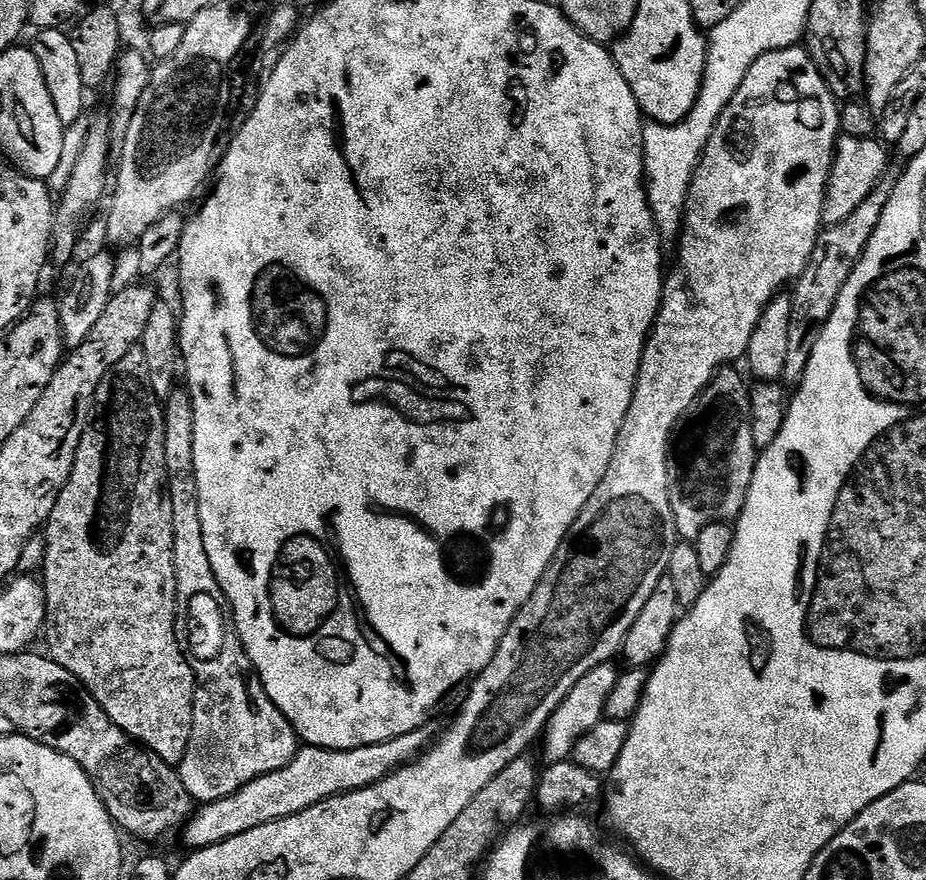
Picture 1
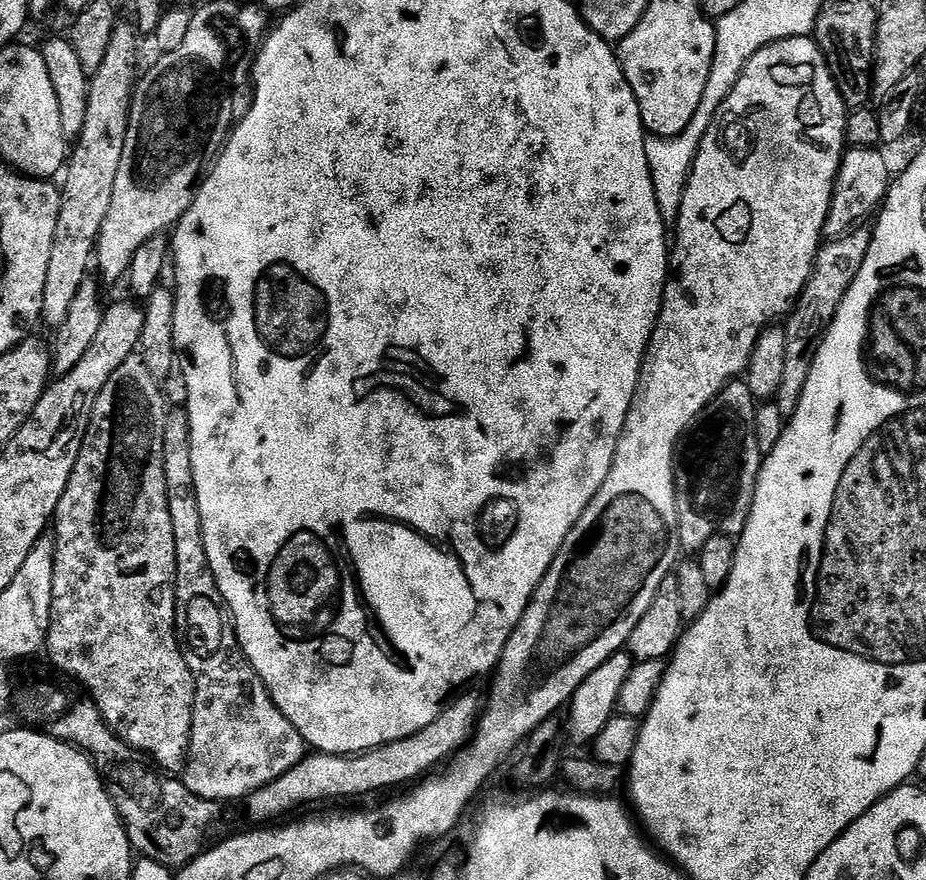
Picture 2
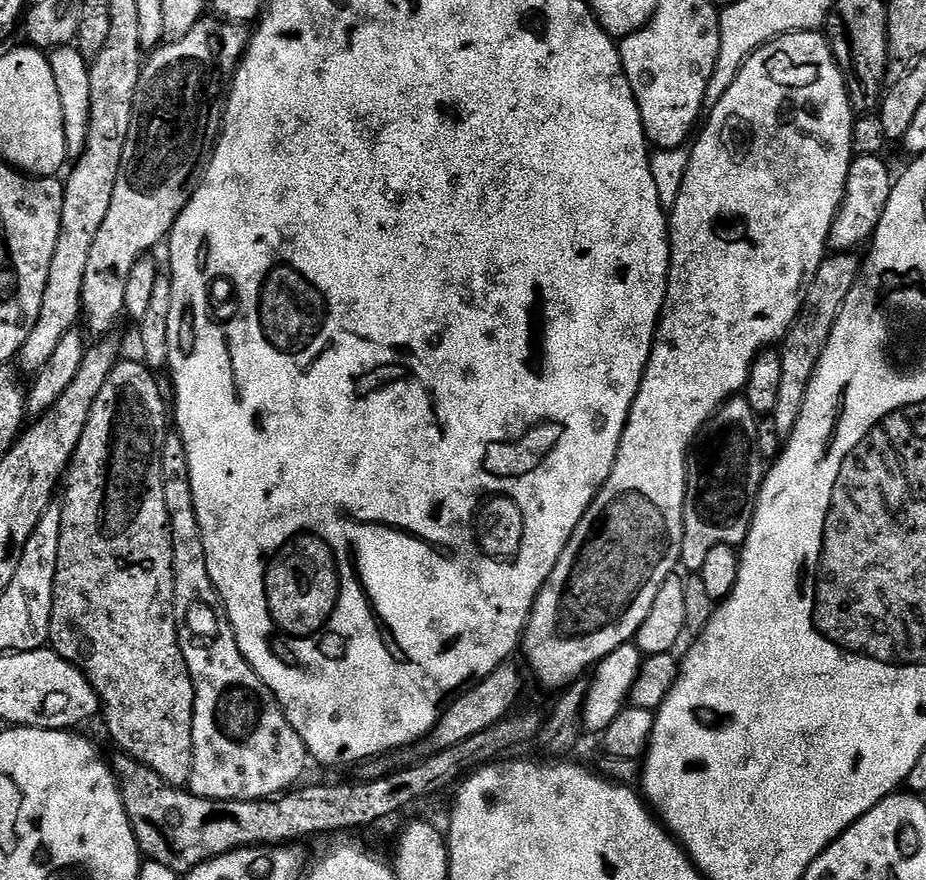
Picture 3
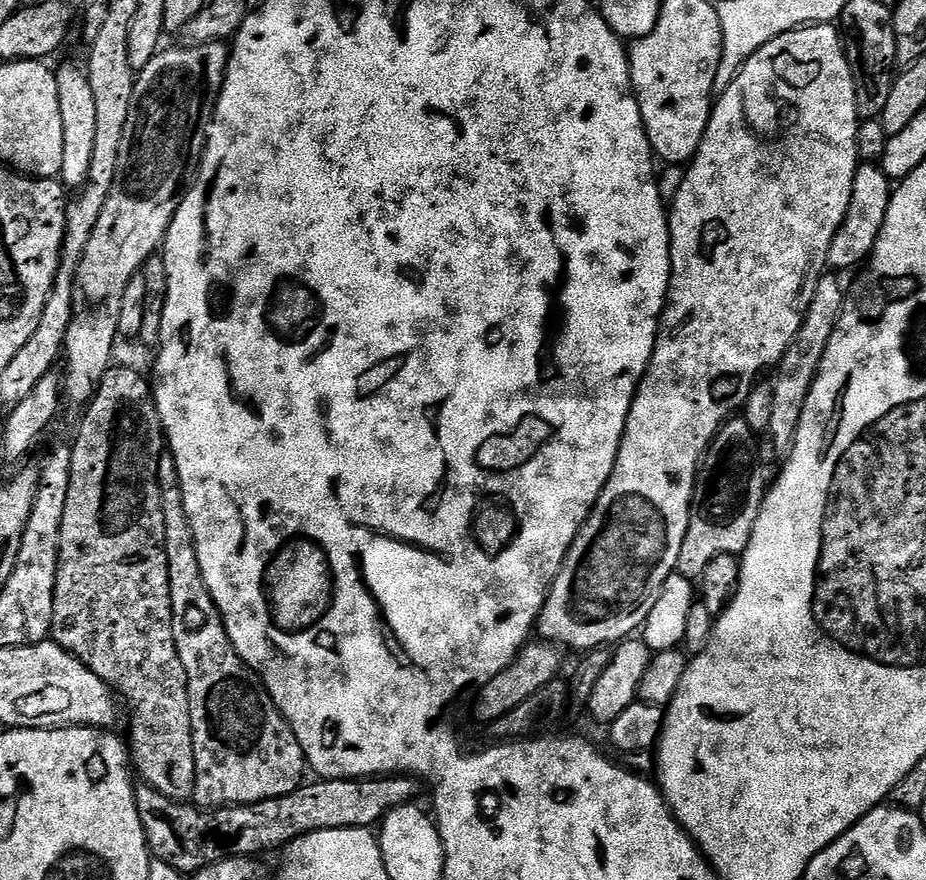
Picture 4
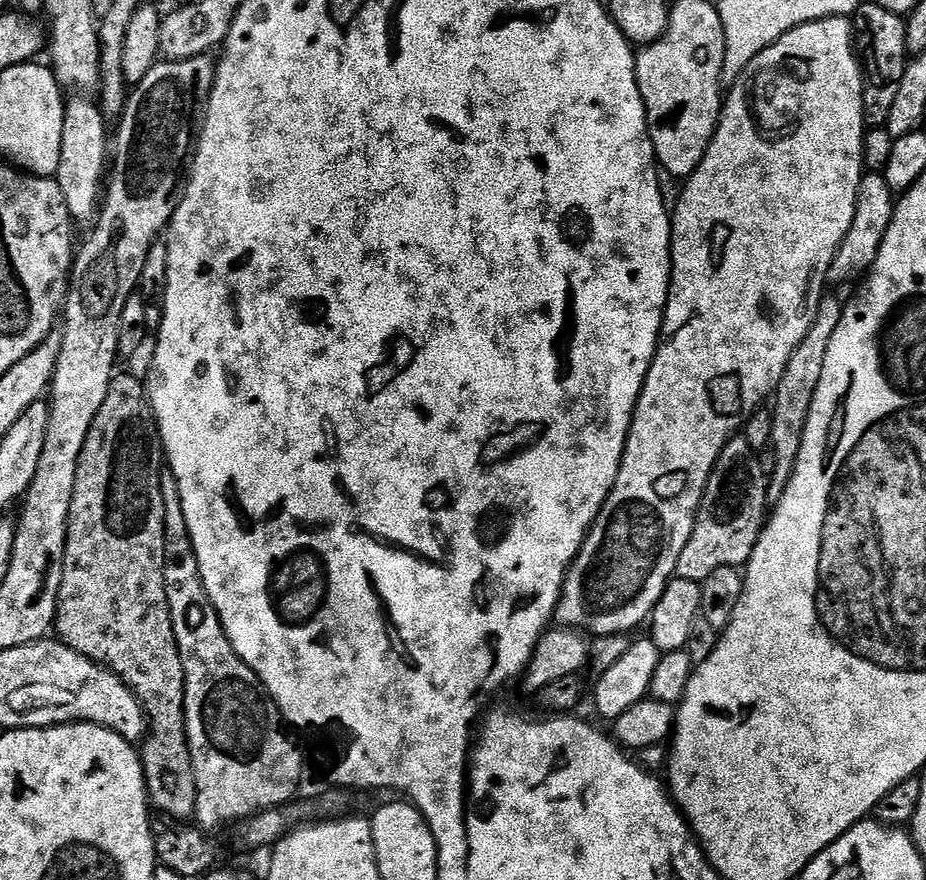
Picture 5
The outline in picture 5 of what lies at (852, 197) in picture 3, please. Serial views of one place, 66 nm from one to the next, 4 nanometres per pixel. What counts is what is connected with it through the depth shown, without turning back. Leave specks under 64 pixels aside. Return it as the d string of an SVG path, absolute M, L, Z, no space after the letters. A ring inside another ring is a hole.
M868 172L860 180L858 202L854 210L854 222L850 226L842 246L837 250L834 262L828 271L829 285L848 284L851 280L856 279L856 281L859 281L861 277L872 271L874 262L878 258L878 250L882 250L886 230L890 230L890 222L896 213L897 203L897 193L893 192L883 174Z

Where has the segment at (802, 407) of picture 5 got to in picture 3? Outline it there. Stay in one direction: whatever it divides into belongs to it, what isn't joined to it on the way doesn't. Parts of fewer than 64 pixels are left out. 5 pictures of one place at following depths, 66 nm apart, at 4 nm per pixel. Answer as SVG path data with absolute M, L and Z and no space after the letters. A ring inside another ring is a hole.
M833 252L825 255L822 266L818 266L818 274L806 294L803 310L782 341L782 347L779 349L782 383L778 386L778 403L774 406L770 417L782 438L791 436L802 414L802 406L806 402L806 390L814 378L814 370L822 358L822 350L834 330L838 314L846 302L846 294L850 294L857 278L860 277L862 260L858 257L856 252Z

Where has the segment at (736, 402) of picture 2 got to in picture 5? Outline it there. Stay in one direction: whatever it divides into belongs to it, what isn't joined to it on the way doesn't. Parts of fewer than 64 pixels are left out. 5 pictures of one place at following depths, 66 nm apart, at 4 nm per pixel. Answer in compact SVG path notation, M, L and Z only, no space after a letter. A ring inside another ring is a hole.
M737 434L726 442L722 454L718 454L718 462L714 462L690 542L686 542L686 550L678 557L676 576L702 582L714 570L747 565L764 531L769 508L768 476L762 472L750 442L746 442L743 434Z

